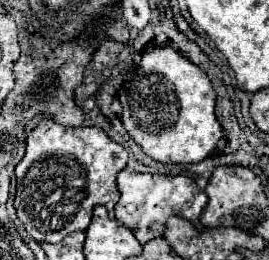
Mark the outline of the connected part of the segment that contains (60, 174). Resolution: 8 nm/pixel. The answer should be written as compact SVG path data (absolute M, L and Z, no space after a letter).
M42 118L26 138L26 156L16 166L16 216L28 236L36 242L62 242L68 234L86 230L96 204L106 206L114 216L118 202L116 176L126 168L128 152L114 142L100 126L68 128L50 118Z

